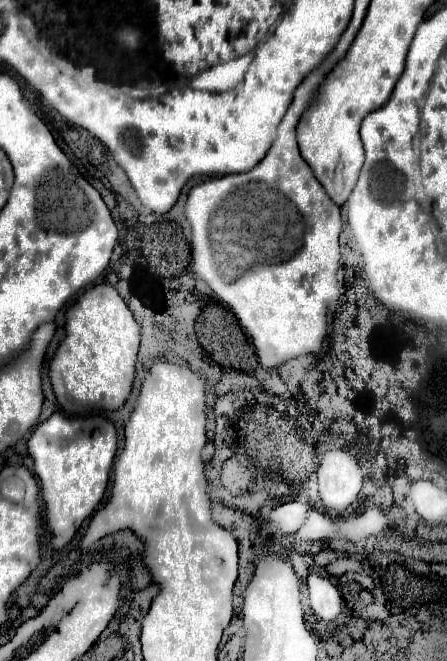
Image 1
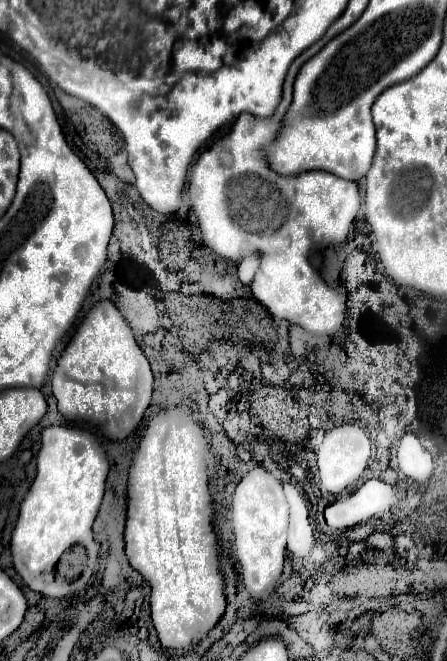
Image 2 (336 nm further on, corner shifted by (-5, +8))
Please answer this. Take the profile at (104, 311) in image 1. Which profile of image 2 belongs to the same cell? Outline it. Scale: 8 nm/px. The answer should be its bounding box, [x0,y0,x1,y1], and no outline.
[52,300,152,440]

